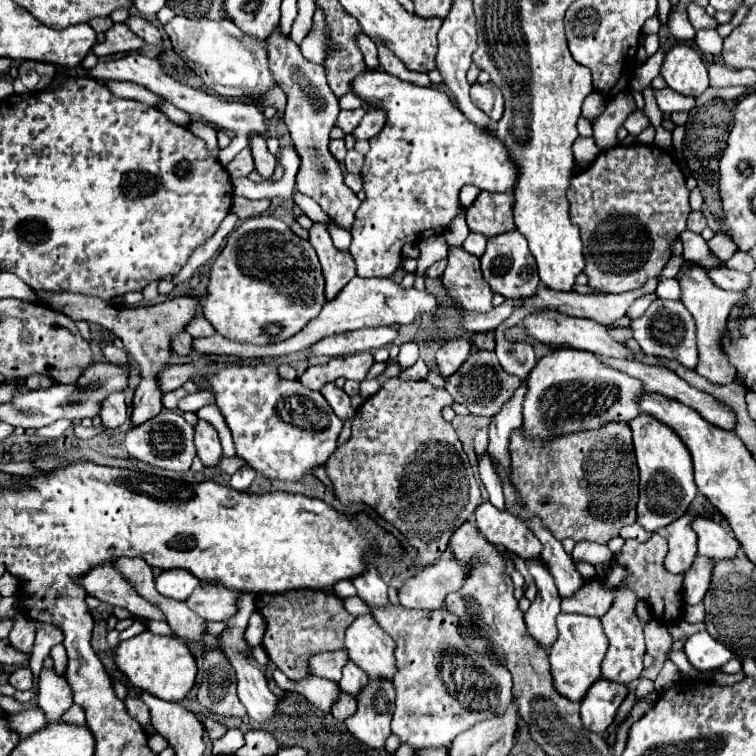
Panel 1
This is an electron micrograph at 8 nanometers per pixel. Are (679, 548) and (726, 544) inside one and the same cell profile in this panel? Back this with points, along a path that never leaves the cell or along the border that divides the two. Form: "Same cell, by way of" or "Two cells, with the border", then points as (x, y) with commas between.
Two cells, with the border (696, 516), (695, 520), (691, 521), (691, 527), (692, 530), (694, 530), (695, 535), (697, 536), (697, 555)

